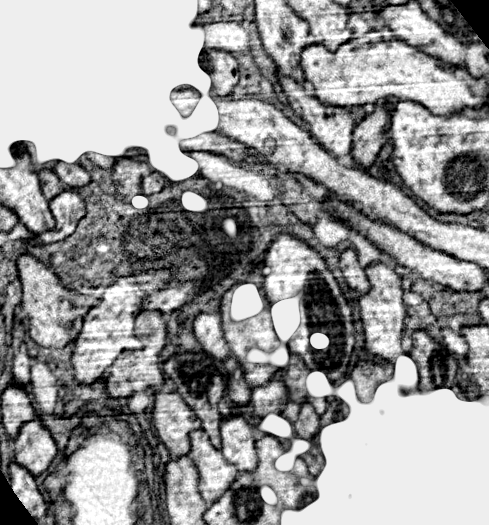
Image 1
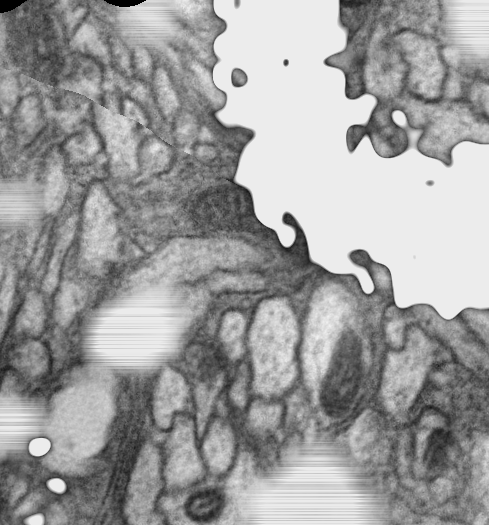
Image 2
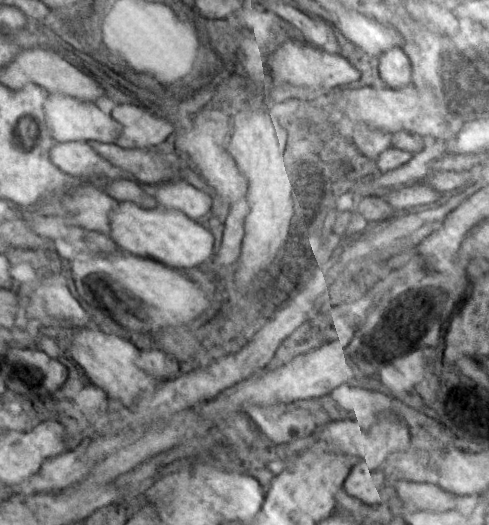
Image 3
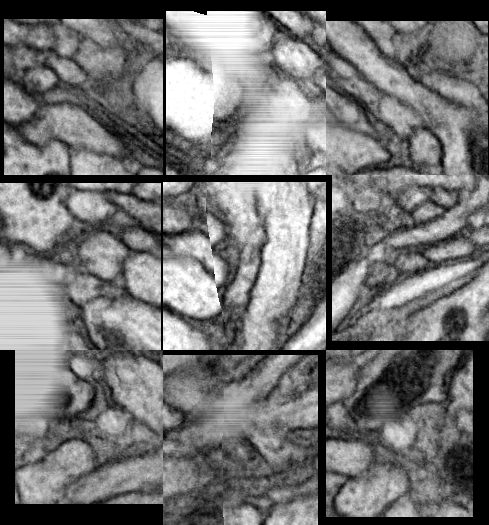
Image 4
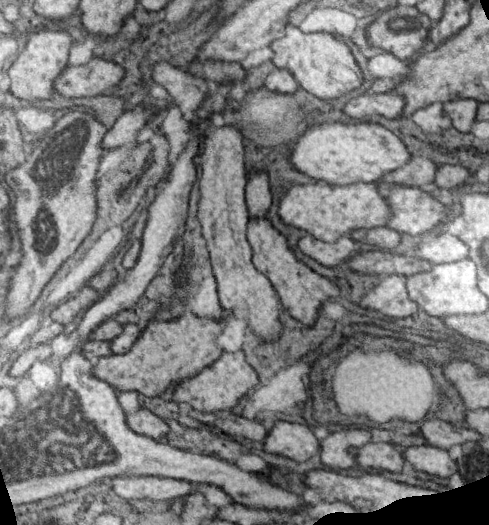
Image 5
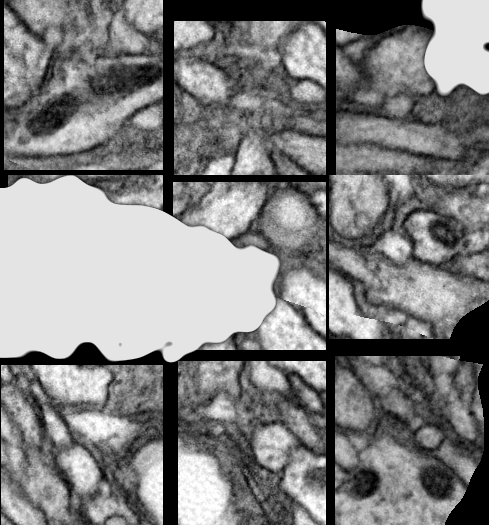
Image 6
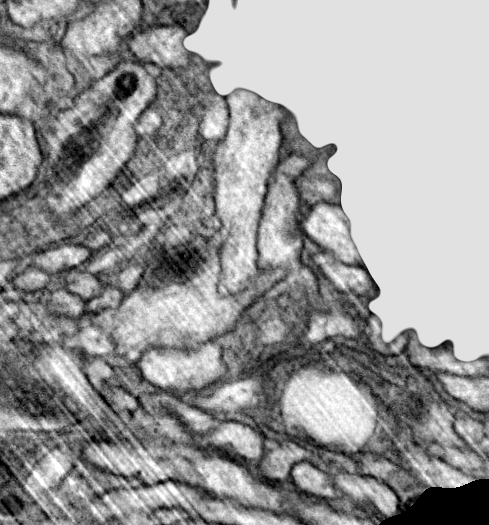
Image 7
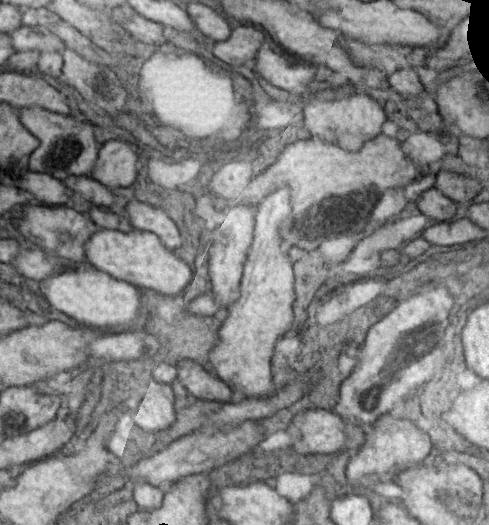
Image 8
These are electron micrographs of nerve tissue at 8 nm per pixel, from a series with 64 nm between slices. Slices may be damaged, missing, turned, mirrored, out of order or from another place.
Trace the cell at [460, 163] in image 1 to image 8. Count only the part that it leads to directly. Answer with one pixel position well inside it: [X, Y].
[261, 513]

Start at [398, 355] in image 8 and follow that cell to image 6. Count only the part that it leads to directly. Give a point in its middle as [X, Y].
[83, 105]

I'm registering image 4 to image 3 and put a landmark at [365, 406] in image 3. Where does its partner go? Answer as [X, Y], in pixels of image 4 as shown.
[365, 458]

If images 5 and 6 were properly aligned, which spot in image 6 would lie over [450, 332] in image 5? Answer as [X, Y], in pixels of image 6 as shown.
[284, 511]

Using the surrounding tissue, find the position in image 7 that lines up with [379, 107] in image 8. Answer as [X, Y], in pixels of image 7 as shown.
[145, 376]

